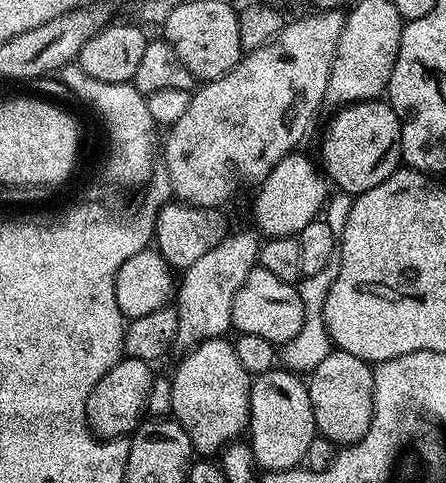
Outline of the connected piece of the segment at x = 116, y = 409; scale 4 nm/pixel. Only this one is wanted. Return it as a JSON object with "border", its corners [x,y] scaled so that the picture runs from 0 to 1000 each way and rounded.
{"border":[[[274,739],[269,749],[238,770],[231,787],[204,803],[191,830],[191,867],[211,907],[251,911],[296,901],[330,849],[330,820],[348,781],[343,766],[345,760],[321,745]]]}

